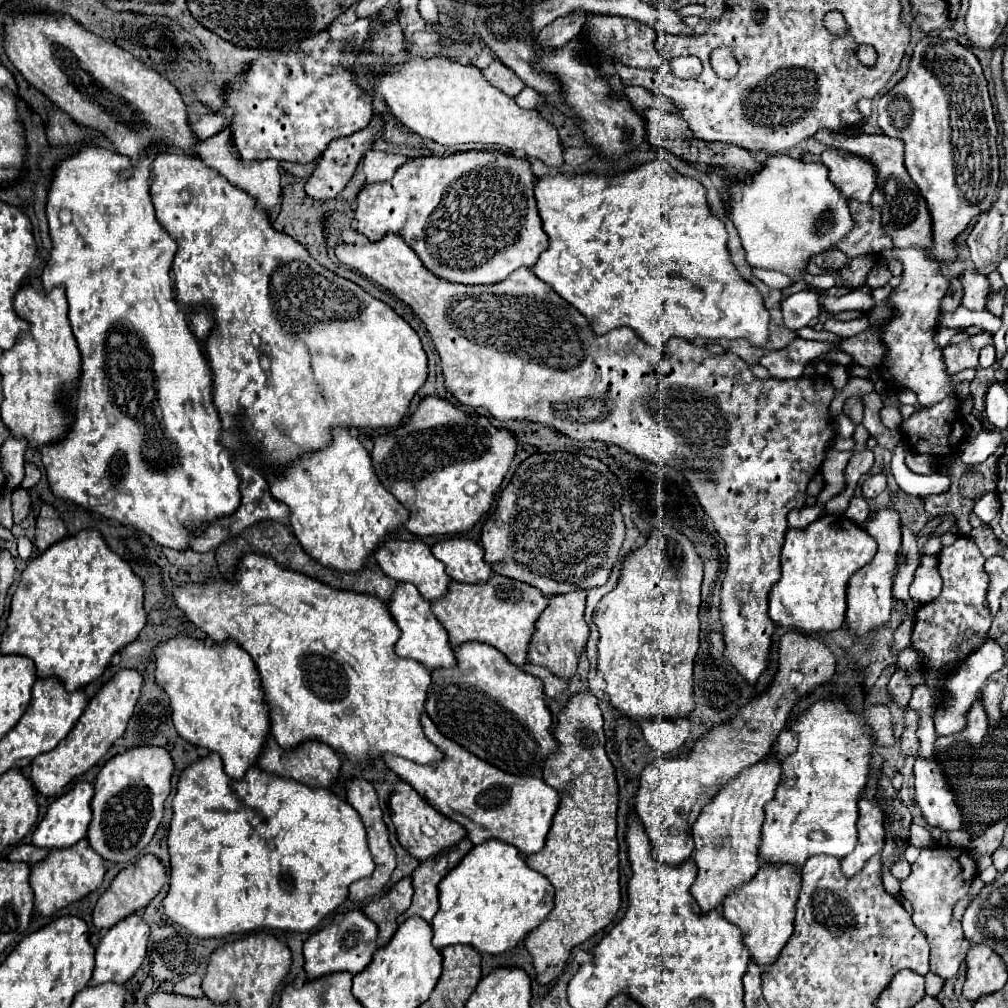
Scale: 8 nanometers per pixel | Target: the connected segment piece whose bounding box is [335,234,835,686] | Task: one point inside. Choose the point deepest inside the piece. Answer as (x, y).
(514, 348)

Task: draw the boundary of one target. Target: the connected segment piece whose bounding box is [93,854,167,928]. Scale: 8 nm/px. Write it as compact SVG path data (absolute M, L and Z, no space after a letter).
M143 854L137 862L127 864L111 882L111 886L101 894L101 898L95 904L93 910L93 924L97 928L111 928L115 926L119 920L123 920L125 916L145 908L161 890L161 886L165 884L167 874L165 874L165 866L163 862L159 862L157 856L153 854Z

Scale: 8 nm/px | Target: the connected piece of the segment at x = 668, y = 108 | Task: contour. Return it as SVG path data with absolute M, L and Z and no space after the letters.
M627 86L621 96L627 96L629 102L633 102L633 106L639 106L639 112L641 110L649 110L649 108L661 108L665 112L673 112L673 114L679 114L679 108L673 104L673 102L667 102L667 100L659 100L651 90L647 88L641 88L641 86Z

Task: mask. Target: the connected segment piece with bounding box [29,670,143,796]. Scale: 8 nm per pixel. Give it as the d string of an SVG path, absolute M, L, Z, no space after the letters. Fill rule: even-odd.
M119 670L89 702L89 706L83 710L81 718L73 726L73 730L63 738L53 750L39 754L31 762L29 778L39 794L55 796L61 794L63 788L79 774L87 772L91 766L95 766L107 750L113 746L113 742L125 732L127 722L133 714L133 708L141 696L143 676L139 670Z

